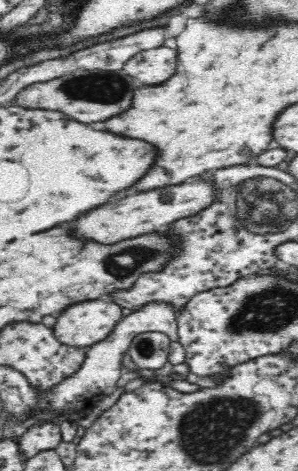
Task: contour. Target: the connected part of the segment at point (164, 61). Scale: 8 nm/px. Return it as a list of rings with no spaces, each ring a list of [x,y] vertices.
[[[158,47],[134,55],[126,65],[124,73],[136,77],[148,85],[160,85],[168,81],[176,71],[176,49]]]

